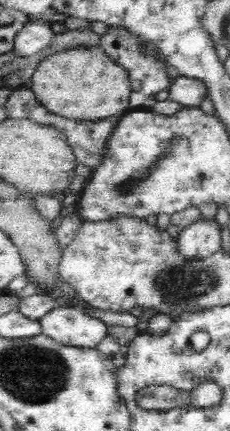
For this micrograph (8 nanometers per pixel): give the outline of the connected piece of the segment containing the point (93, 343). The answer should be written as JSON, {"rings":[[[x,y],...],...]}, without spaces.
{"rings":[[[55,306],[40,319],[42,332],[67,346],[95,349],[105,336],[108,326],[78,307]]]}

